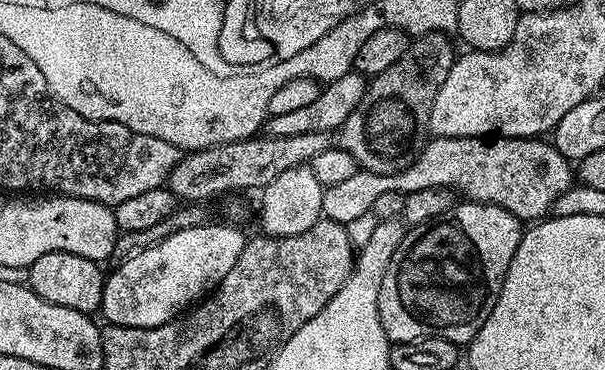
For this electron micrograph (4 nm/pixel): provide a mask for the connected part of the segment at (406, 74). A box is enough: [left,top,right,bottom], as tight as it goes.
[339,33,455,173]

